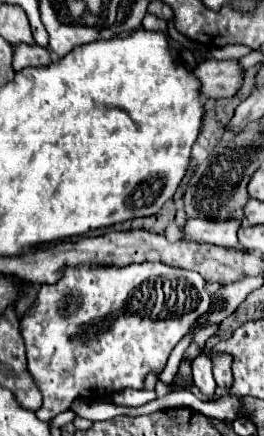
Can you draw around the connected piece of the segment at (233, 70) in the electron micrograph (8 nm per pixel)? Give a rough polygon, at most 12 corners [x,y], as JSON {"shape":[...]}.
{"shape":[[207,58],[193,74],[205,98],[229,98],[243,80],[237,60]]}

